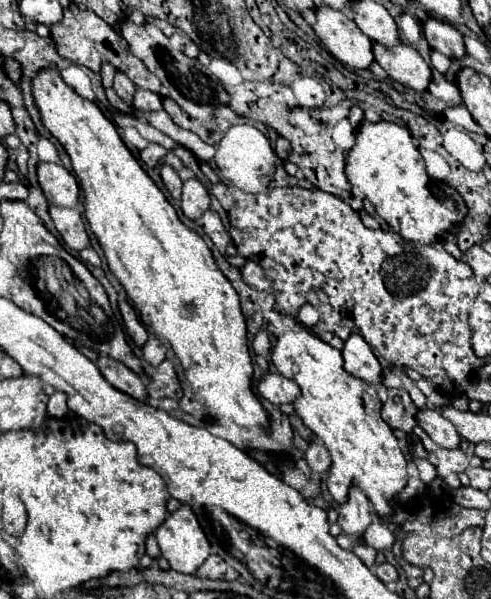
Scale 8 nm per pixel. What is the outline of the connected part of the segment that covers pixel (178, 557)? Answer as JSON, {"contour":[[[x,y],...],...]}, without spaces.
{"contour":[[[182,504],[164,520],[164,524],[160,524],[156,540],[170,566],[184,574],[194,574],[210,556],[208,538],[188,504]]]}

